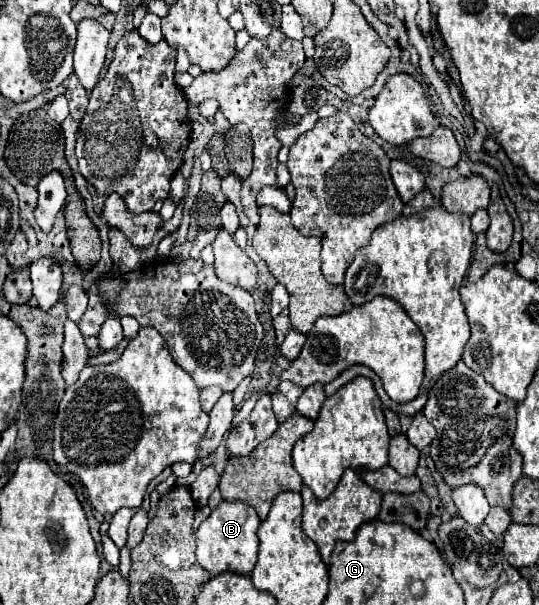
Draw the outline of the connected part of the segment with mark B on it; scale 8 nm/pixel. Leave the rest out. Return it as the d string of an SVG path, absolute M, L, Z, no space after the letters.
M223 500L211 516L199 526L197 530L197 562L209 570L213 576L221 572L239 572L239 574L249 574L257 562L257 528L261 520L257 512L243 504L241 500L227 502Z

